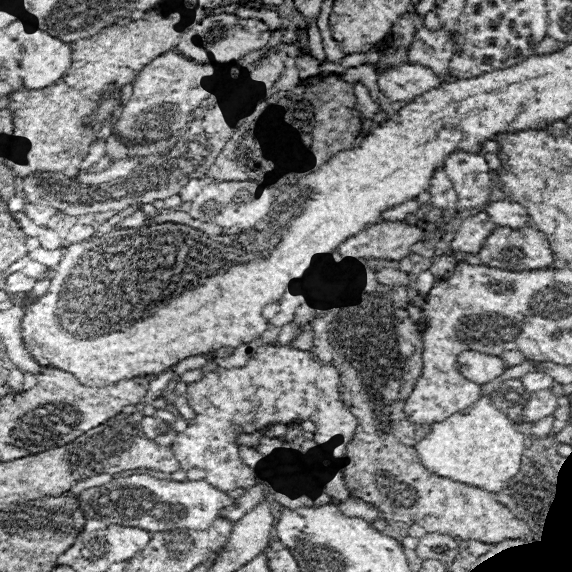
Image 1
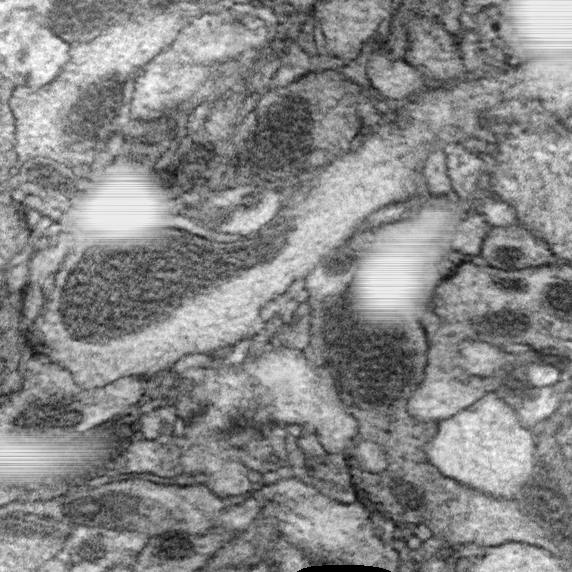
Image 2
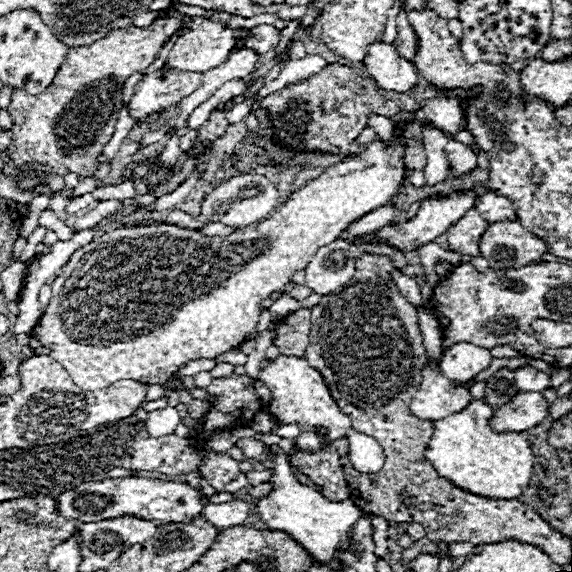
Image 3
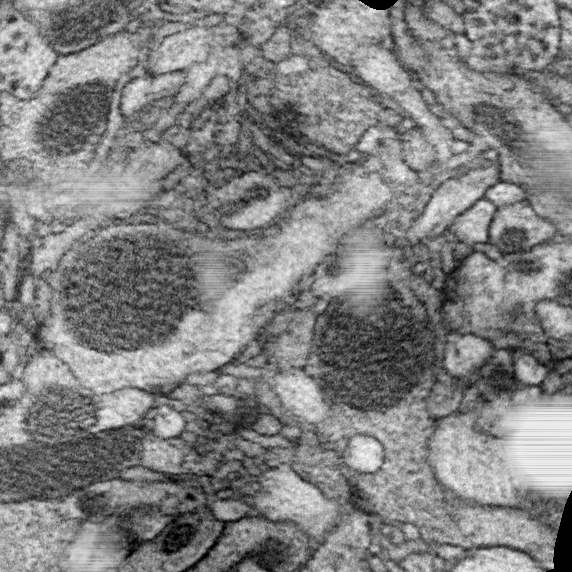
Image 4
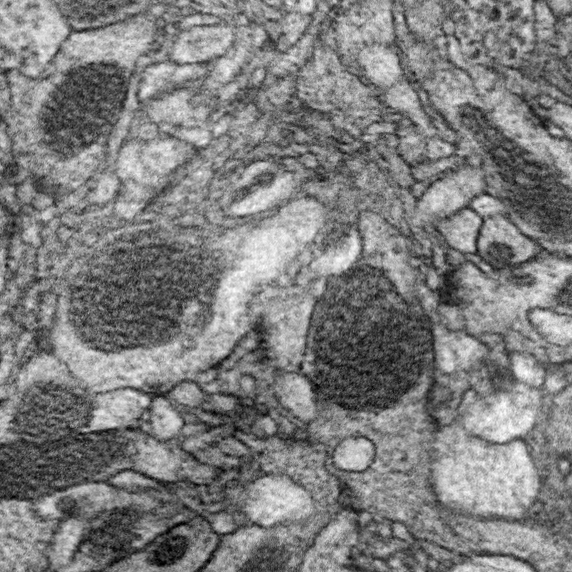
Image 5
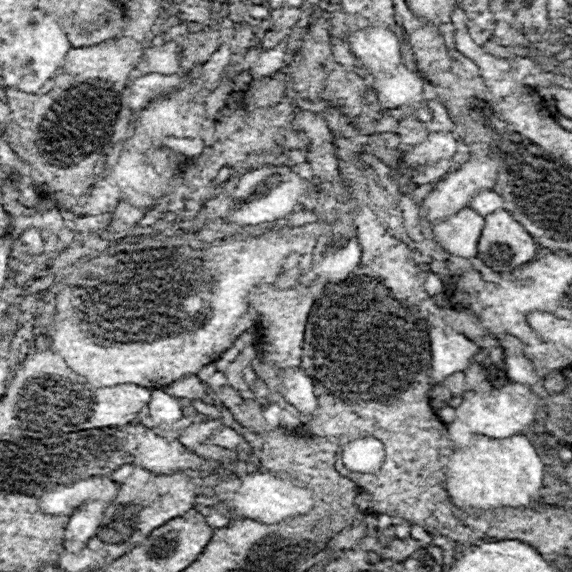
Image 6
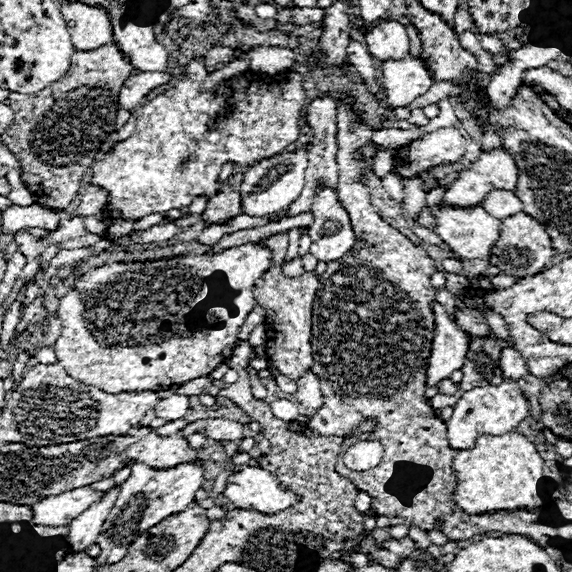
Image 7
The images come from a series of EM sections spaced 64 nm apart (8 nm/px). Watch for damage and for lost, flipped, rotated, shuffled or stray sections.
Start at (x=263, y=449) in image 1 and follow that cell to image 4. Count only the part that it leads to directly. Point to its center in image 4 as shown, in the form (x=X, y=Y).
(x=250, y=449)

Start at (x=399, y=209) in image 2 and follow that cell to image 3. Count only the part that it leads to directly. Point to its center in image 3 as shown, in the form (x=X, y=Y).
(x=381, y=217)

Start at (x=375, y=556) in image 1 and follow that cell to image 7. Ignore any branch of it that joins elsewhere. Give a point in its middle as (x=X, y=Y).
(x=255, y=489)

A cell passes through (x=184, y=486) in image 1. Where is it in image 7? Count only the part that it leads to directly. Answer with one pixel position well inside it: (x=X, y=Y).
(x=60, y=510)

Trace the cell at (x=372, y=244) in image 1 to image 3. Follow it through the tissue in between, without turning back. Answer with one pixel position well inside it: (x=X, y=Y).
(x=435, y=215)

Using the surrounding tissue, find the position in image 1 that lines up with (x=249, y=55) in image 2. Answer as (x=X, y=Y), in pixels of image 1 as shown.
(x=251, y=60)

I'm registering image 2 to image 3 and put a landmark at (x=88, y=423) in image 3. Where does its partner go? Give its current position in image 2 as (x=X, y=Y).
(x=84, y=425)

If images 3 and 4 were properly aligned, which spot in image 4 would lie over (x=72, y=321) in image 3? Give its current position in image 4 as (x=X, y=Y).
(x=73, y=321)

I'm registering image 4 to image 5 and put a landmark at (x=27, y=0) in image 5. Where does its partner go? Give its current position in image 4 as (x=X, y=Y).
(x=16, y=26)

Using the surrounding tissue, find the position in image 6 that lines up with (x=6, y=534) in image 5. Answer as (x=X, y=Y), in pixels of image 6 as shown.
(x=17, y=532)

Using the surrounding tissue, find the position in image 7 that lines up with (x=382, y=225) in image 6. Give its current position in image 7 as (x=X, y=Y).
(x=376, y=214)

